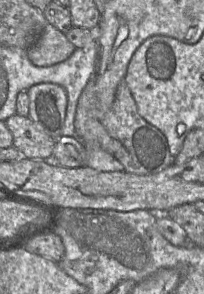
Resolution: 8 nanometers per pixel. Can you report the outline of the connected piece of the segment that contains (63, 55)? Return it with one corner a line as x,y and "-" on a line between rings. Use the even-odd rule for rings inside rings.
47,23
35,43
29,47
27,56
35,66
50,66
67,59
75,50
66,33

